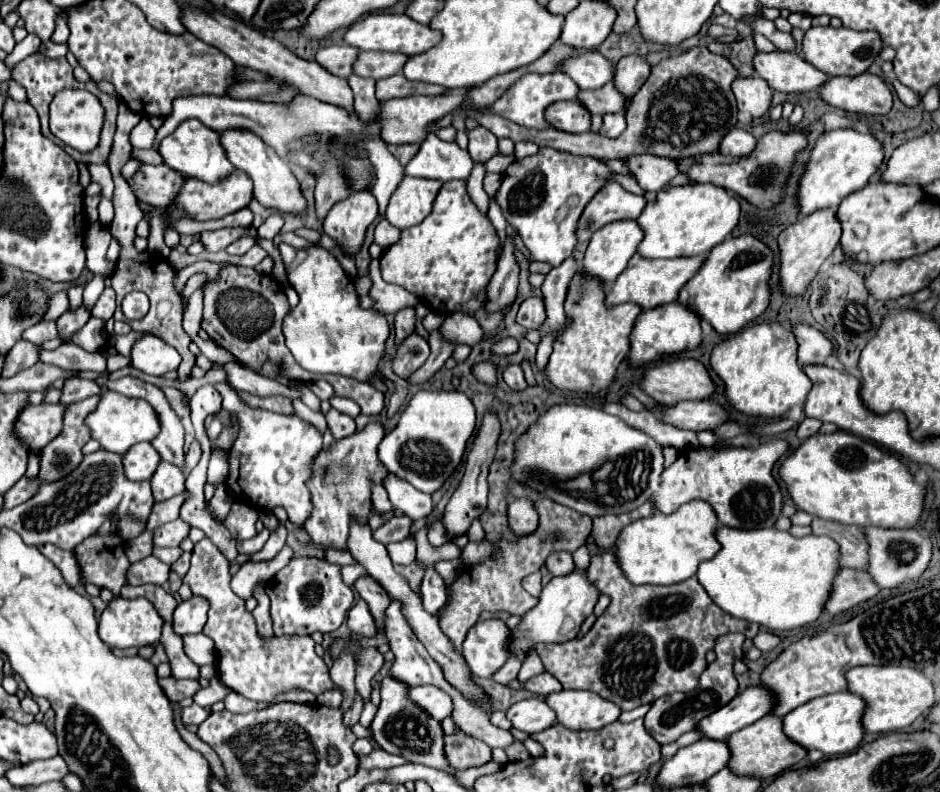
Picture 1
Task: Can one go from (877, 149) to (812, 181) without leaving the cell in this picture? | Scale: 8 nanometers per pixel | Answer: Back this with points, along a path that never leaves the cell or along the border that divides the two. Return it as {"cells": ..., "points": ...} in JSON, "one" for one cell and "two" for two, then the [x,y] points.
{"cells":"one","points":[[847,145]]}

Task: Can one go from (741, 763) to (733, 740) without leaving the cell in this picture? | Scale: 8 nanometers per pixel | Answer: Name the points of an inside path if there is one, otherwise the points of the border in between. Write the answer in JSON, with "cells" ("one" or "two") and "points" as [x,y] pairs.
{"cells":"one","points":[[738,752]]}

